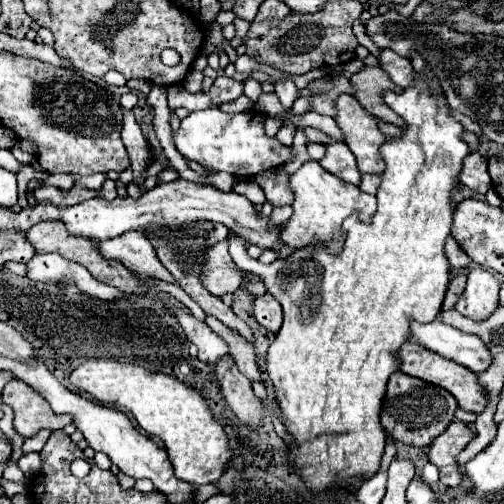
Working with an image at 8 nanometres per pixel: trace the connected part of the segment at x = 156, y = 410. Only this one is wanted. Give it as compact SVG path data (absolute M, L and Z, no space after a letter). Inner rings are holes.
M110 358L86 360L72 370L70 382L88 392L98 404L130 412L148 436L162 438L176 478L196 484L210 484L222 476L224 466L232 456L228 438L196 388L180 382L178 378L144 370L138 364Z

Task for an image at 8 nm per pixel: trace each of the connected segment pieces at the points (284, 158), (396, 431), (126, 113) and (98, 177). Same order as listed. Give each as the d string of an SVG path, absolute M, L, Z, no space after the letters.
M220 108L196 110L180 120L180 128L172 132L178 152L186 160L198 162L204 170L228 172L236 178L252 178L258 172L280 166L292 158L292 150L264 134L264 116L260 112L226 114Z
M394 372L388 380L386 396L382 402L380 424L394 442L408 446L428 446L432 442L432 436L442 434L446 426L452 422L454 410L456 398L448 390L428 384L420 378L412 378L404 372Z
M122 110L122 142L126 146L126 152L130 156L130 166L134 170L134 182L144 182L142 172L148 168L150 162L150 152L148 152L148 144L146 138L140 132L138 122L134 120L134 114L130 110Z
M97 173L90 176L81 176L79 174L70 174L72 178L74 178L75 185L84 185L85 187L91 189L95 188L95 190L99 190L107 176L104 173Z

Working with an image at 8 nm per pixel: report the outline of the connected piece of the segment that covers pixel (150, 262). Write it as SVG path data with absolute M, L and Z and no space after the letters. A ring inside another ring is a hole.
M130 230L118 238L96 242L96 244L98 244L104 258L118 260L128 270L134 270L134 272L140 272L146 276L154 276L164 282L174 282L172 274L168 274L168 270L156 258L156 254L152 252L150 240L142 232Z

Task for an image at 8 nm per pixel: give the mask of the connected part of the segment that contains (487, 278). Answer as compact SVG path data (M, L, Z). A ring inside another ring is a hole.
M472 268L468 284L456 302L456 310L472 320L484 320L498 308L500 280L486 268Z

